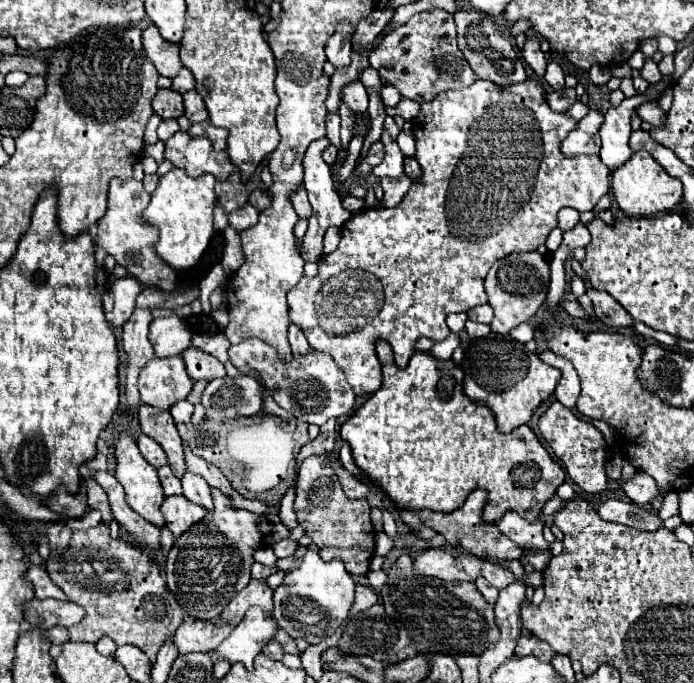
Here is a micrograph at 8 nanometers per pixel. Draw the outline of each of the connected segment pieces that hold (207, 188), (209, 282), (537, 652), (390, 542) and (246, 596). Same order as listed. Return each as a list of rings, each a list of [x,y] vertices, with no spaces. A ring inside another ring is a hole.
[[[174,167],[164,177],[160,177],[160,183],[156,191],[152,193],[152,201],[144,209],[144,219],[150,225],[156,225],[160,229],[160,239],[156,243],[156,253],[174,269],[186,271],[194,267],[202,253],[206,251],[212,233],[214,233],[214,185],[216,179],[210,175],[202,177],[188,177],[184,169]]]
[[[216,265],[216,267],[214,267],[214,269],[199,282],[200,302],[203,313],[210,314],[212,311],[209,301],[210,293],[212,293],[218,285],[222,285],[224,279],[226,279],[226,273],[224,273],[222,265]]]
[[[528,635],[528,637],[522,637],[518,647],[516,647],[516,655],[518,657],[524,657],[524,655],[534,655],[538,657],[540,661],[552,661],[552,657],[556,655],[554,649],[550,649],[544,641],[540,641],[538,637],[534,635]]]
[[[384,531],[376,535],[376,555],[388,555],[394,549],[394,539],[388,537]]]
[[[252,579],[242,591],[238,591],[238,595],[230,601],[230,605],[226,607],[224,615],[228,615],[228,623],[240,623],[244,613],[252,607],[258,605],[262,607],[262,611],[272,613],[272,595],[274,589],[268,587],[266,579]]]

